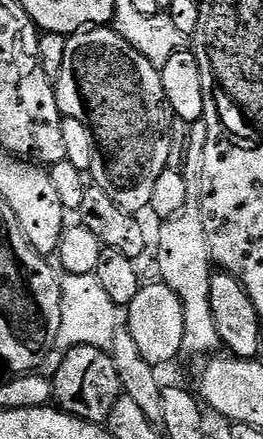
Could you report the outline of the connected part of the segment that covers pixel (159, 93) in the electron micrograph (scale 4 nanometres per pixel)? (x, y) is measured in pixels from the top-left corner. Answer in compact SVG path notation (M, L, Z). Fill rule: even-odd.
M103 25L79 31L67 38L66 48L64 49L64 69L60 73L58 80L54 83L54 96L58 102L58 108L62 110L65 118L84 121L92 129L94 144L98 146L97 157L92 161L92 169L88 173L93 186L104 189L104 193L108 193L108 197L112 197L112 201L116 201L116 205L120 205L120 209L131 213L139 213L138 211L142 210L145 212L152 201L152 189L156 185L156 180L160 178L160 173L164 173L171 166L170 119L172 120L172 112L169 103L166 102L166 94L164 93L164 85L162 84L162 73L156 66L155 60L141 55L124 36L118 34L117 31L111 29L109 26Z

